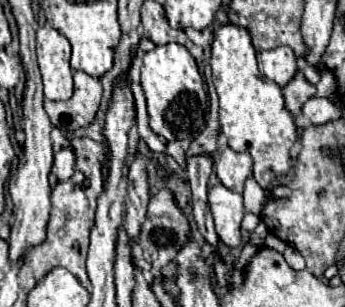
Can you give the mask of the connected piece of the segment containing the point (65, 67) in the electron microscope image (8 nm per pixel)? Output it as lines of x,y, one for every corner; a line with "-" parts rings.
43,25
36,31
36,54
43,81
44,98
52,101
69,99
73,95
69,41
51,25

